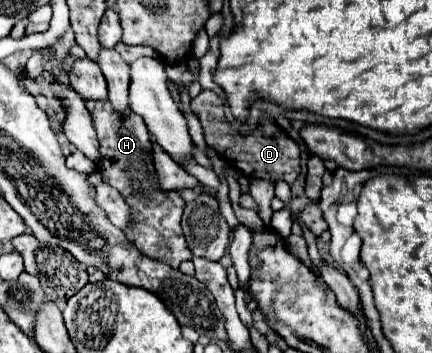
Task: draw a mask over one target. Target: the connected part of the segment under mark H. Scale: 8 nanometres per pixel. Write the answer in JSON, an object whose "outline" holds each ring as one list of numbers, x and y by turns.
{"outline":[[89,100,85,104,91,112,93,126,101,144,101,162,97,164,97,170,103,182,117,188,119,194,125,198,125,204,133,210,133,226,129,226,129,230,123,230,125,236,147,258,167,262,169,266,179,268,179,262,191,258,181,230,181,214,185,202,177,192,165,194,161,190,151,156,153,138,143,118,133,114,131,110,125,110,125,114,117,114,109,100]]}

